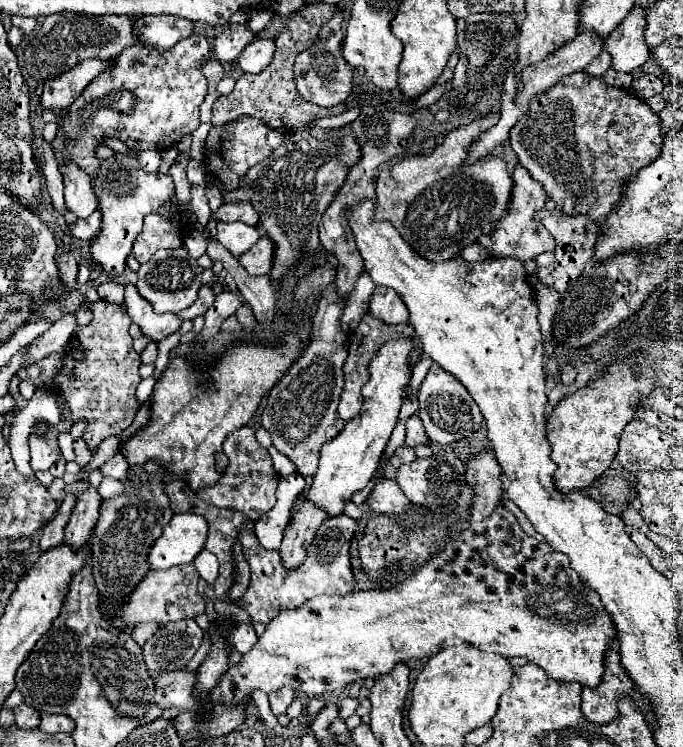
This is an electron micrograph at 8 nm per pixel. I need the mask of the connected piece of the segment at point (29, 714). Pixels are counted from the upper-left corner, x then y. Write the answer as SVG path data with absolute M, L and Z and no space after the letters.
M20 704L14 710L14 714L16 714L16 726L22 730L30 730L40 724L40 712L28 704Z

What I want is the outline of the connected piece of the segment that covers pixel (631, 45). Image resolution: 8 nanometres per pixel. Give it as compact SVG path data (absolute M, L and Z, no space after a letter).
M634 6L632 12L608 36L604 50L612 56L612 68L630 72L640 68L650 58L650 48L644 40L644 8Z

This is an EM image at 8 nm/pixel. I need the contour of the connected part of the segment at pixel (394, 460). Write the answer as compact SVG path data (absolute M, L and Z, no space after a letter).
M400 446L400 448L396 450L396 454L390 458L390 464L392 464L394 468L400 468L402 464L410 464L412 460L416 460L416 452L414 452L412 448Z

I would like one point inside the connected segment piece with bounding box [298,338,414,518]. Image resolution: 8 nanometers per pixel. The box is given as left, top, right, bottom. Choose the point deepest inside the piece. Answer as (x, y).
(347, 463)

